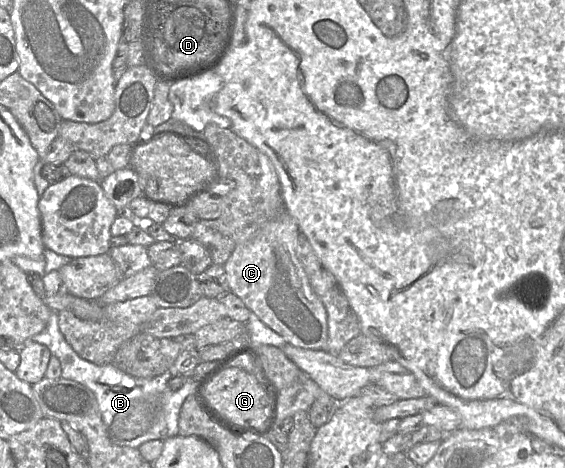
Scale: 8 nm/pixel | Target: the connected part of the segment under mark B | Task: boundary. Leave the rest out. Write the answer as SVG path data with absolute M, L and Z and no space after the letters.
M53 311L45 329L34 335L30 341L45 345L52 356L59 359L62 378L83 384L93 392L112 443L138 449L149 440L164 441L178 435L180 410L187 396L191 394L195 381L185 380L179 389L171 389L169 380L173 376L183 375L173 371L173 365L161 375L139 378L122 372L113 364L96 365L84 360L66 341L59 329L58 312Z

